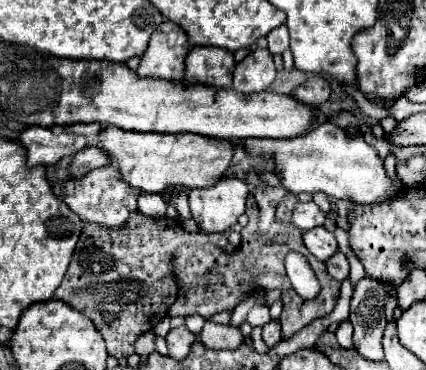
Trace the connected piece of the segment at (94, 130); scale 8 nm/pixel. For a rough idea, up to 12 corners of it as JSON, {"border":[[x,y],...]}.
{"border":[[98,124],[66,126],[64,132],[84,134],[88,144],[96,140],[102,126]]}

